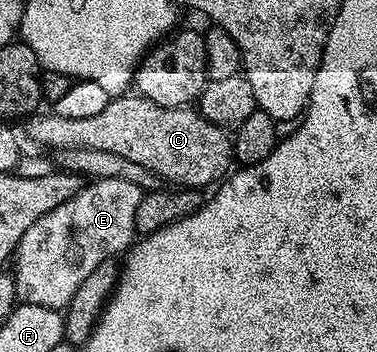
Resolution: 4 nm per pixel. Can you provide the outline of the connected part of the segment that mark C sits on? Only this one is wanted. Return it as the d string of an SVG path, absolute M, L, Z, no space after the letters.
M125 93L109 98L106 109L102 109L102 113L98 113L94 117L86 117L83 121L71 119L71 117L58 117L55 113L48 113L48 115L40 115L36 113L27 120L28 135L34 142L38 143L39 148L48 149L44 147L56 147L55 149L65 151L66 149L85 147L86 149L102 149L105 153L118 153L118 157L127 157L129 161L134 161L138 165L142 165L142 169L150 169L150 173L159 175L161 180L170 182L172 185L179 185L184 189L204 189L207 188L207 183L215 184L217 181L223 180L225 176L233 170L234 156L232 153L233 136L229 134L225 128L220 127L218 124L211 123L206 116L201 115L199 110L193 109L191 106L187 107L163 107L162 105L154 105L154 101L144 99L138 93Z

